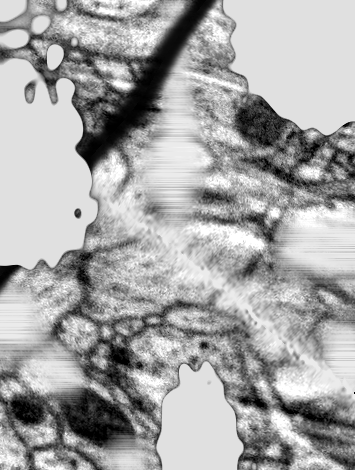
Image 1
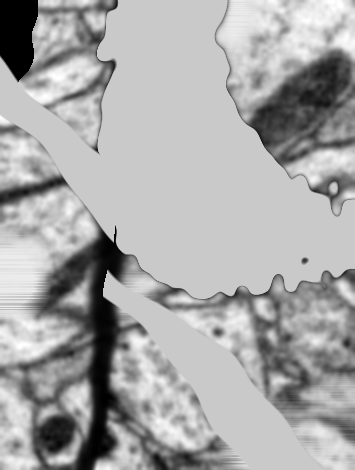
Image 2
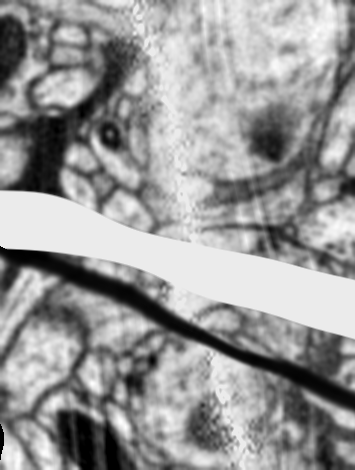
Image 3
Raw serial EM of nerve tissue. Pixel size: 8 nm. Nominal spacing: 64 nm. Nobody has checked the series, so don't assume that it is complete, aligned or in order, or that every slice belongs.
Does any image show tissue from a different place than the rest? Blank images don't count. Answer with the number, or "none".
none

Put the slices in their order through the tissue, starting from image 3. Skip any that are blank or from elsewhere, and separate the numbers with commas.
3, 1, 2

